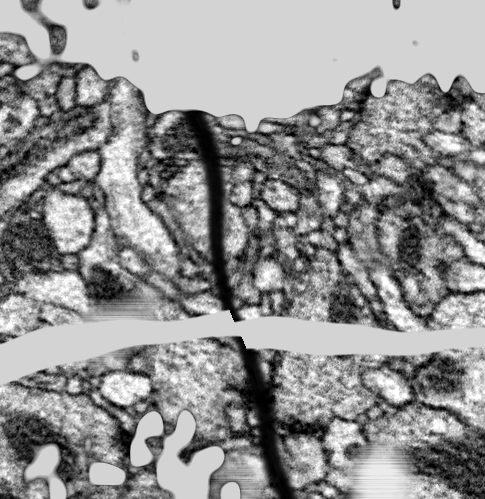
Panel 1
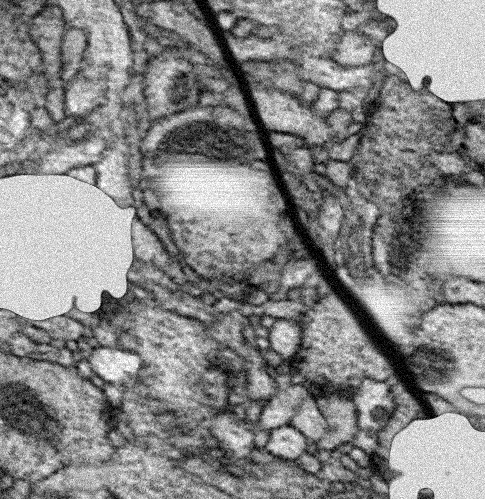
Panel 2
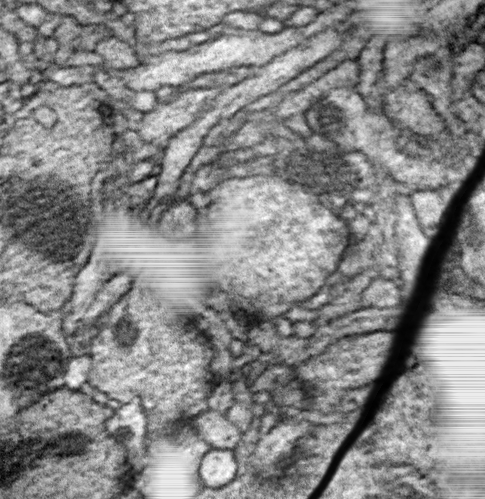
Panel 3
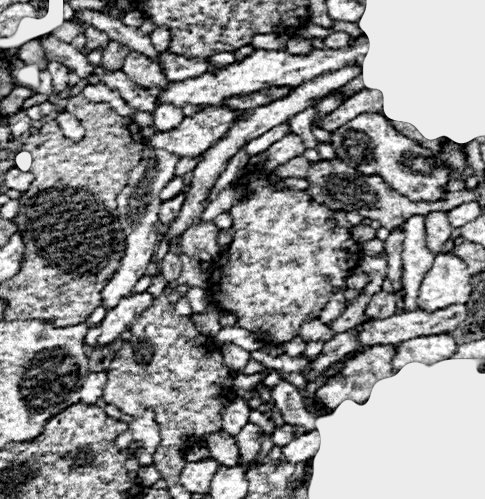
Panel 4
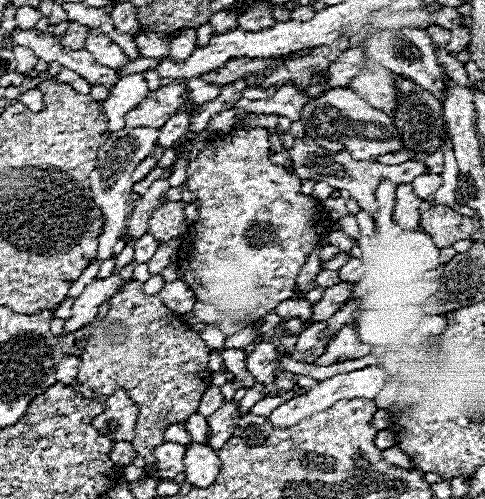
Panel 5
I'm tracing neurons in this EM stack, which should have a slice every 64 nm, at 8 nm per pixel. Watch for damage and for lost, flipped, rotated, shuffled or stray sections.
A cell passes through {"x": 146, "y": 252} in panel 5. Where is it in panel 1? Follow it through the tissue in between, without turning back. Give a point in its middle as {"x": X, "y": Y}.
{"x": 331, "y": 186}

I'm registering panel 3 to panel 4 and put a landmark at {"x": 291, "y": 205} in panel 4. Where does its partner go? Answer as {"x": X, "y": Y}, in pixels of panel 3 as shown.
{"x": 269, "y": 185}

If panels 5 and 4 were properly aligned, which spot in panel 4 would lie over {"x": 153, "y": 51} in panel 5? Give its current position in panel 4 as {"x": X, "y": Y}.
{"x": 188, "y": 73}

